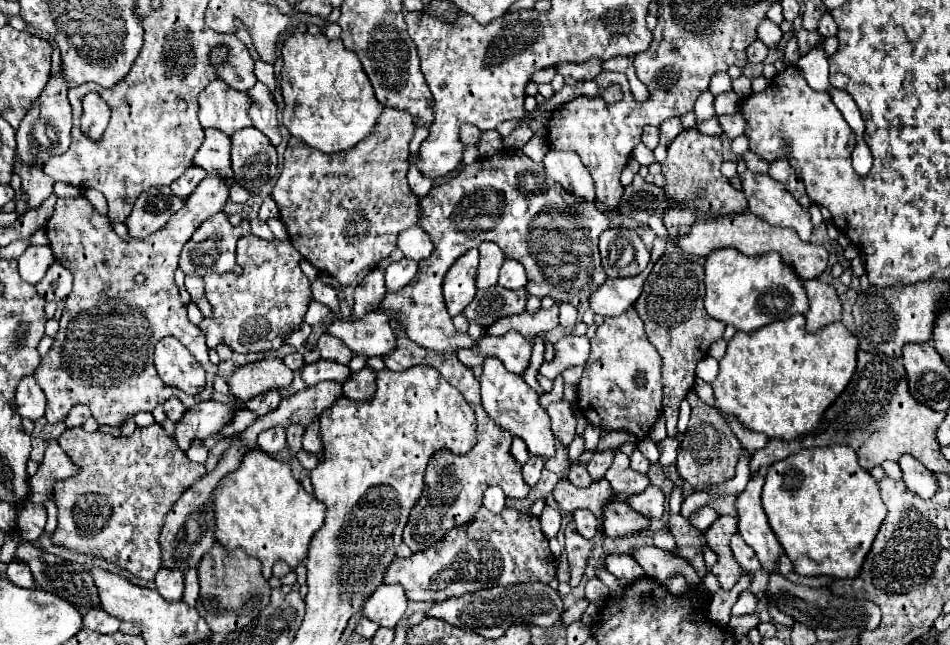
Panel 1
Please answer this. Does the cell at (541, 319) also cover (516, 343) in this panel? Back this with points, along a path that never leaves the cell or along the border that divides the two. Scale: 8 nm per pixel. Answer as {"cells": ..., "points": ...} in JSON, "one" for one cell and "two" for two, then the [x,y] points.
{"cells":"two","points":[[487,333],[494,336],[503,336],[510,330],[517,330],[527,339],[532,340]]}

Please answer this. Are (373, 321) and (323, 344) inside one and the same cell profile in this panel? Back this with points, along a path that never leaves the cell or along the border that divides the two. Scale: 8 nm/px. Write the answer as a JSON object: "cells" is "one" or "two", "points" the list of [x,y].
{"cells":"two","points":[[327,330],[332,336],[335,336],[336,338],[342,340],[342,342],[346,344],[346,346],[350,348],[350,350],[355,355]]}

